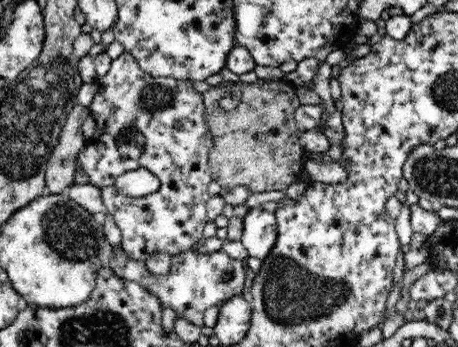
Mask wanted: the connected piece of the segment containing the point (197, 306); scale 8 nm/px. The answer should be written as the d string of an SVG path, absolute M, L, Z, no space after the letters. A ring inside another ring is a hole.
M122 246L111 248L110 260L106 264L118 277L140 284L148 291L158 296L160 308L171 306L176 312L176 318L184 317L188 322L204 328L204 312L211 306L220 305L234 295L242 294L244 288L245 270L242 260L228 256L222 249L216 252L199 253L192 249L171 257L170 270L166 274L153 274L145 267L144 261L134 260ZM230 272L232 277L224 281L224 274Z

